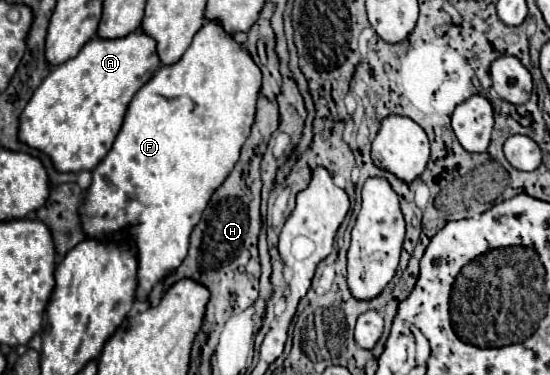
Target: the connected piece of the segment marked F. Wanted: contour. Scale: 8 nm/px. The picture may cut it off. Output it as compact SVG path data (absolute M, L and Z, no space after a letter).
M208 20L184 56L172 66L162 66L132 98L114 146L92 172L100 172L132 208L140 208L140 216L136 216L136 224L132 224L132 240L128 240L136 246L138 260L136 298L148 296L160 280L174 274L188 254L192 228L198 224L212 192L226 180L228 172L232 172L240 148L248 138L256 114L260 76L260 68L256 68L248 52L244 52L232 36L224 34L220 24Z

